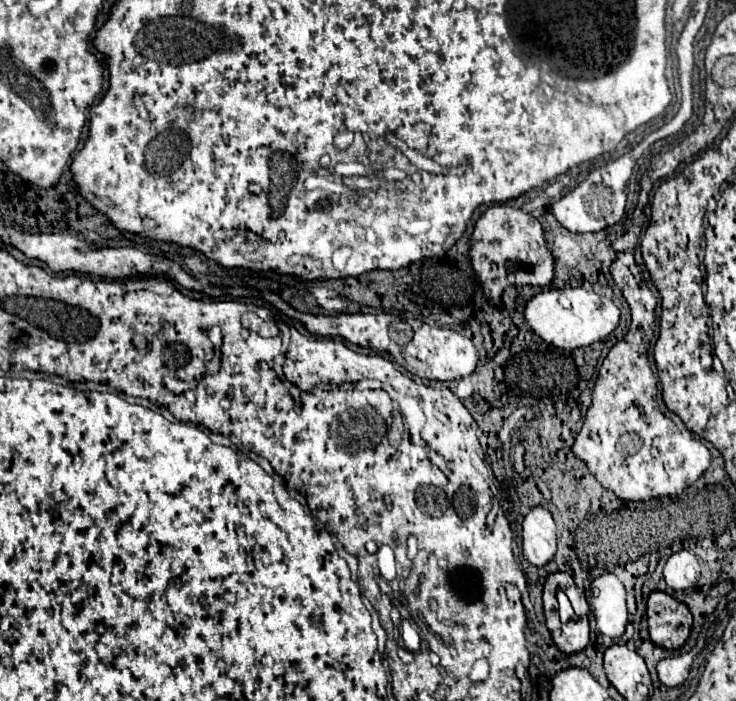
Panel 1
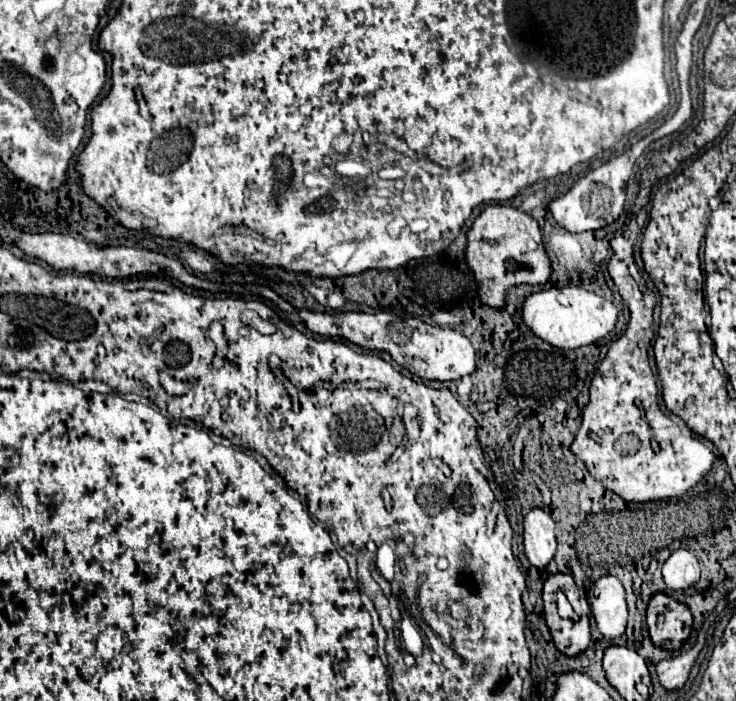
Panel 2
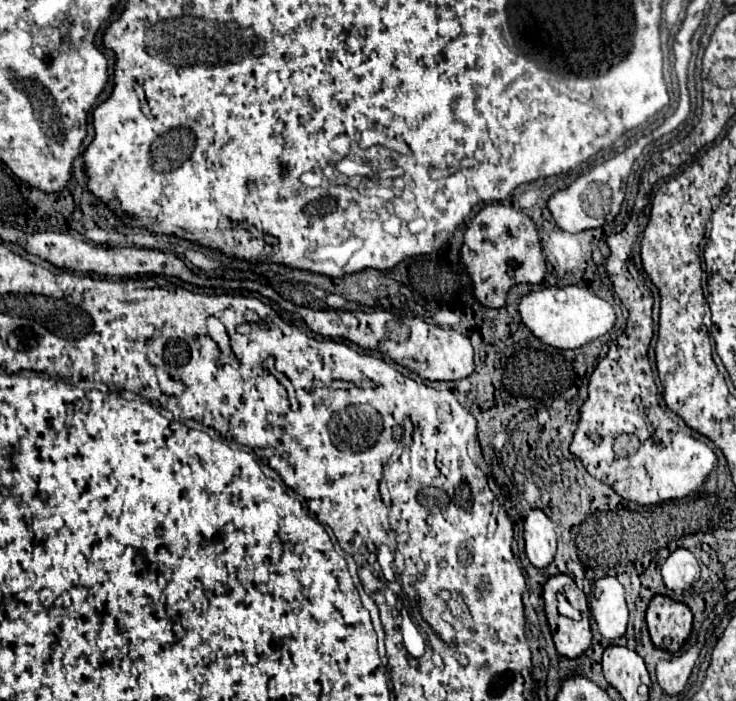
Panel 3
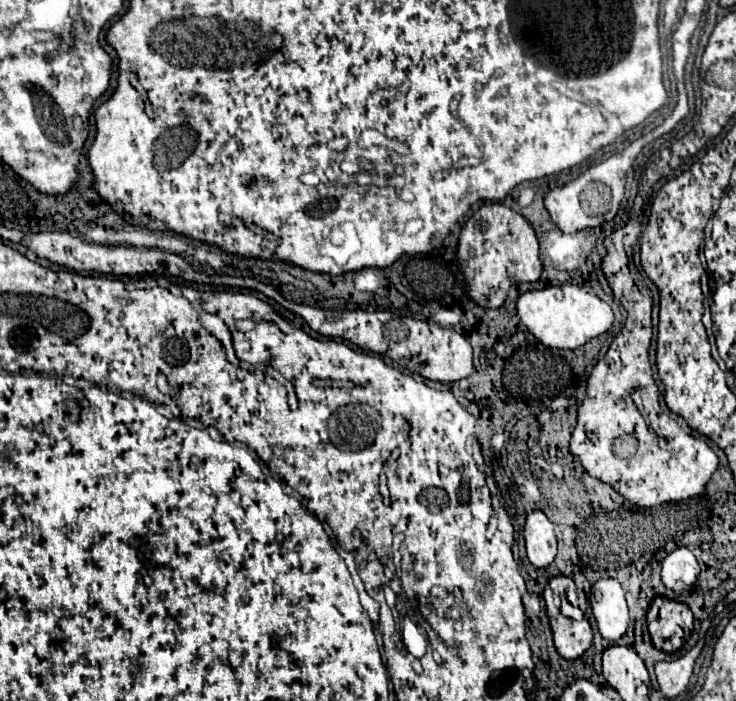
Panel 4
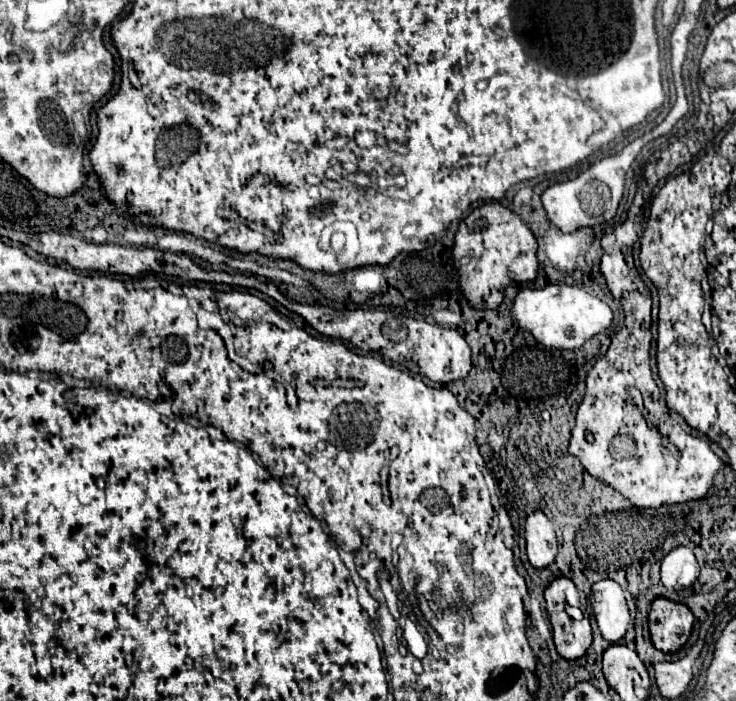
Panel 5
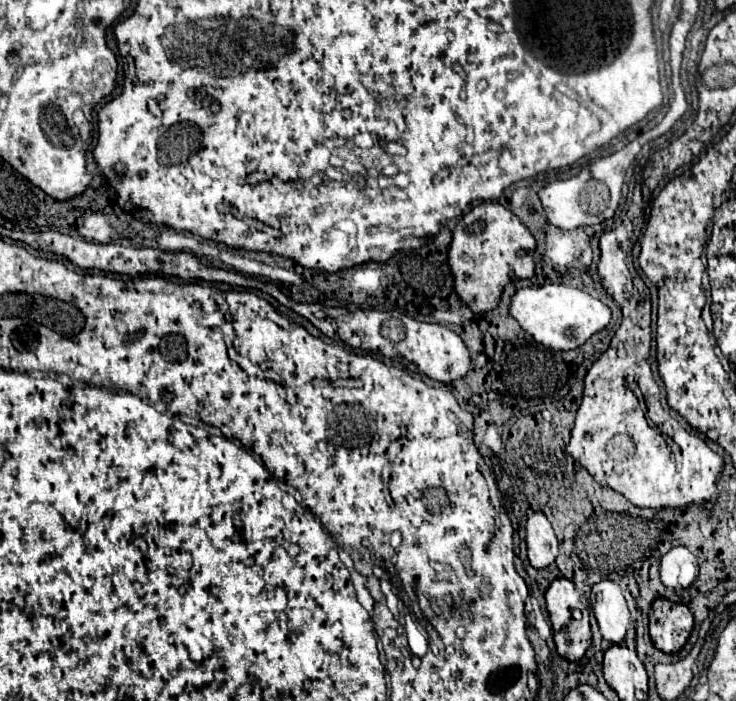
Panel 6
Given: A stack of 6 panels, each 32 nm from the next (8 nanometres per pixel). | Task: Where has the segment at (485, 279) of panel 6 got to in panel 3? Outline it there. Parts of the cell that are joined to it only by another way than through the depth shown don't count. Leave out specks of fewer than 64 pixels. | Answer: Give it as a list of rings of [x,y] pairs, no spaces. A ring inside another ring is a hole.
[[[500,202],[486,204],[466,226],[460,260],[472,280],[476,300],[486,308],[504,306],[506,294],[514,284],[538,284],[546,276],[546,262],[540,248],[536,224],[522,212]]]

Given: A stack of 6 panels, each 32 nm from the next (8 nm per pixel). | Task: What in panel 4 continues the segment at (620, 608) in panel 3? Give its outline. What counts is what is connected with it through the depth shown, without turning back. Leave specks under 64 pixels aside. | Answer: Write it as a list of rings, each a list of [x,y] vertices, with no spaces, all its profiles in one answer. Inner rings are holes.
[[[612,578],[598,580],[592,586],[590,606],[600,634],[610,642],[620,640],[628,628],[628,606],[624,588]]]

